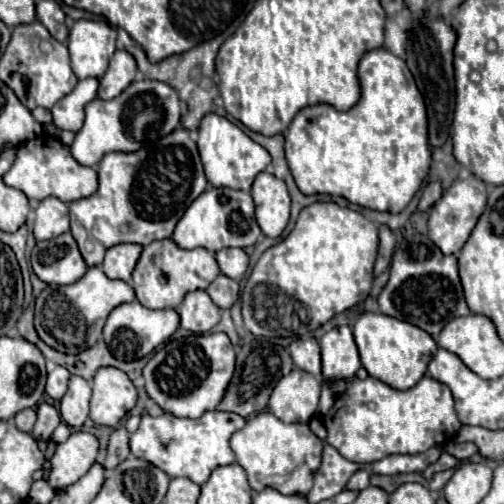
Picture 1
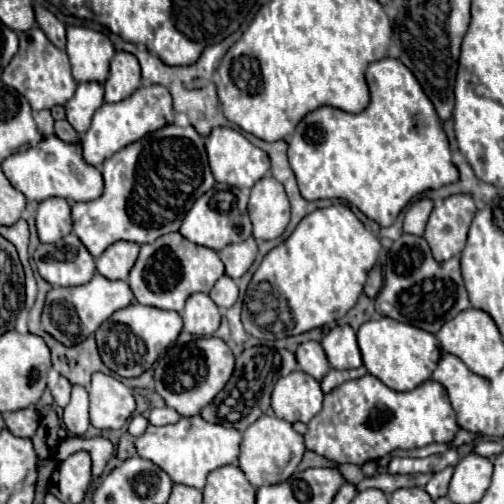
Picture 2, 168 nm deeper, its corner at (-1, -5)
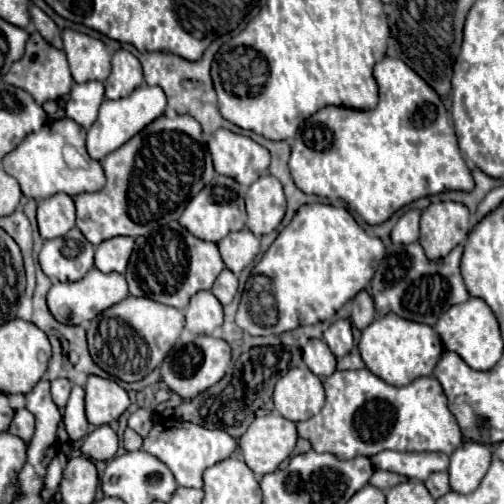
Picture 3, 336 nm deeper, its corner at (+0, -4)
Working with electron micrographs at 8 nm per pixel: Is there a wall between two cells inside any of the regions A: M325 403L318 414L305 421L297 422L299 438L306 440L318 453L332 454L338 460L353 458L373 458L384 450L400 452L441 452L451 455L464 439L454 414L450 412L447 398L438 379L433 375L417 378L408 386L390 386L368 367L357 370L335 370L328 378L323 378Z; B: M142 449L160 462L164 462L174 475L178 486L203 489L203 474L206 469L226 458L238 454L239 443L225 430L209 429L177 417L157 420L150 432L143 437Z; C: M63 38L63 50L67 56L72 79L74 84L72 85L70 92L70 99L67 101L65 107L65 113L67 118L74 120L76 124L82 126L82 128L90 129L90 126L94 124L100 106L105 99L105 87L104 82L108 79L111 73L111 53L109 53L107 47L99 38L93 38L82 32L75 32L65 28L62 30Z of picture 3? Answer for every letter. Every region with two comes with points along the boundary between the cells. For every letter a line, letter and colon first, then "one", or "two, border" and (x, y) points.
A: one
B: one
C: two, border (103, 82), (89, 80), (74, 83)

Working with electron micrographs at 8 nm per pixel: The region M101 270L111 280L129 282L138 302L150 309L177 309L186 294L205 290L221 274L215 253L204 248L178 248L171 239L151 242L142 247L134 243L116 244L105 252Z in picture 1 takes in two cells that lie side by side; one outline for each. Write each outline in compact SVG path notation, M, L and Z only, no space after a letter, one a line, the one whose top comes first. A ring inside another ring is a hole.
M171 239L151 242L143 247L134 273L131 274L132 289L138 302L150 309L177 309L186 294L194 290L205 290L221 274L215 253L204 248L187 250L178 248Z
M116 244L105 252L101 270L111 280L129 282L142 251L143 247L138 244Z

